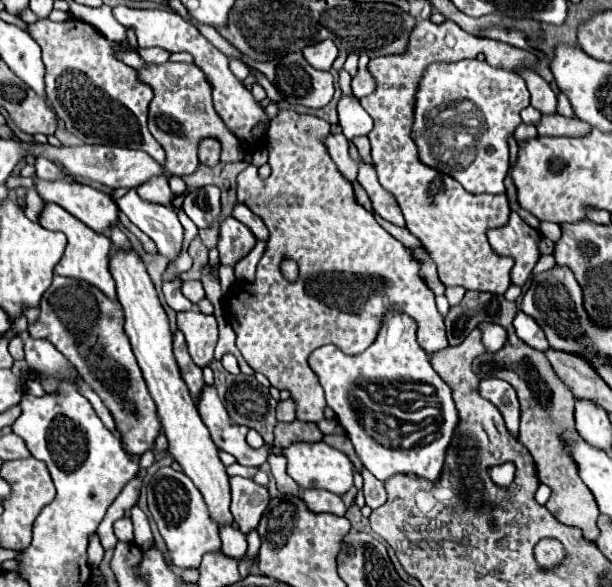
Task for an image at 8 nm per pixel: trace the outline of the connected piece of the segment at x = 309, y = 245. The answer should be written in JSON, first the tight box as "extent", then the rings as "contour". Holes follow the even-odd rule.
{"extent":[222,109,448,423],"contour":[[[282,109],[272,119],[266,133],[272,175],[260,179],[256,165],[248,165],[238,175],[238,201],[254,209],[266,223],[270,237],[256,267],[256,279],[252,283],[236,281],[222,299],[228,323],[236,333],[236,347],[256,373],[268,377],[272,387],[290,391],[290,397],[296,403],[296,419],[304,423],[320,421],[326,407],[324,391],[308,364],[310,353],[328,343],[334,343],[346,355],[362,353],[374,343],[384,311],[400,309],[408,313],[418,325],[418,343],[428,355],[448,345],[444,318],[436,307],[435,295],[418,275],[420,263],[410,257],[406,247],[387,233],[370,212],[356,203],[352,183],[342,179],[336,163],[326,155],[326,147],[322,147],[322,135],[328,133],[328,121],[314,115],[300,115],[292,109]],[[282,259],[298,263],[298,279],[294,283],[284,275],[278,275]]]}

